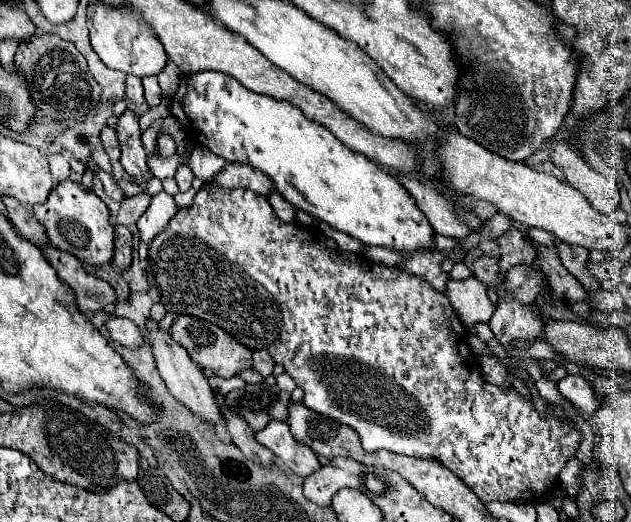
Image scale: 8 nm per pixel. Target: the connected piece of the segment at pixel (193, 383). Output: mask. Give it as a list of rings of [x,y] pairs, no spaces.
[[[149,319],[149,321],[145,323],[145,329],[147,329],[147,337],[149,337],[149,343],[151,343],[151,349],[153,349],[153,357],[155,357],[155,361],[157,361],[157,369],[159,369],[161,377],[165,379],[165,383],[167,383],[171,395],[177,397],[183,405],[187,405],[195,415],[207,419],[211,425],[215,425],[217,421],[223,421],[221,411],[219,411],[217,397],[215,397],[213,389],[209,387],[207,377],[203,375],[201,367],[191,361],[191,357],[189,357],[189,353],[185,351],[185,347],[177,345],[177,341],[171,339],[169,331],[159,329],[159,327],[157,327],[157,329],[149,329],[149,327],[155,327],[155,325],[157,325],[157,321]]]

